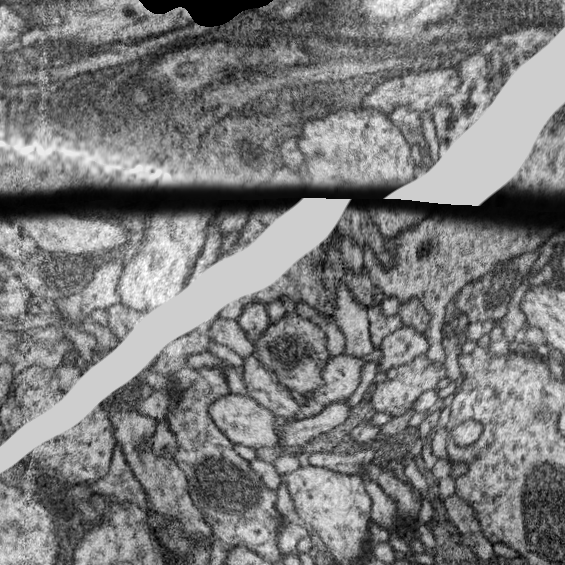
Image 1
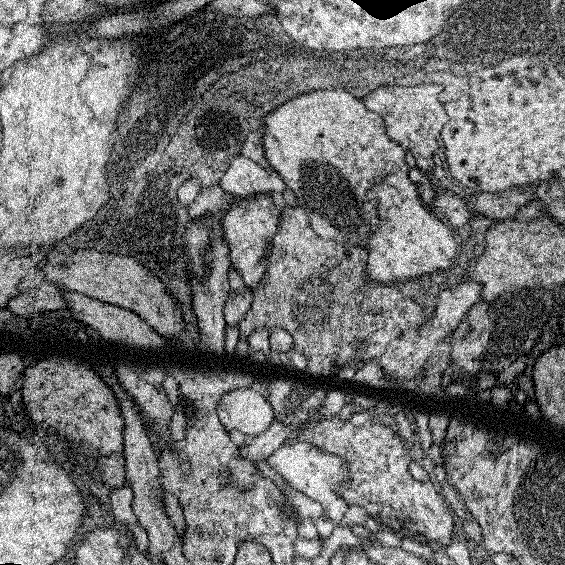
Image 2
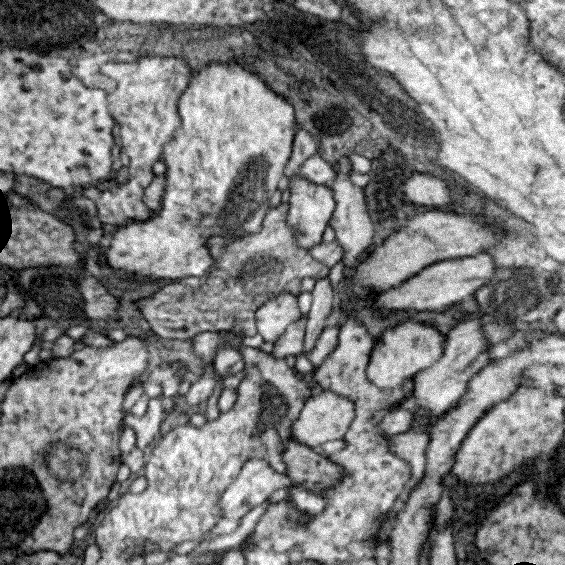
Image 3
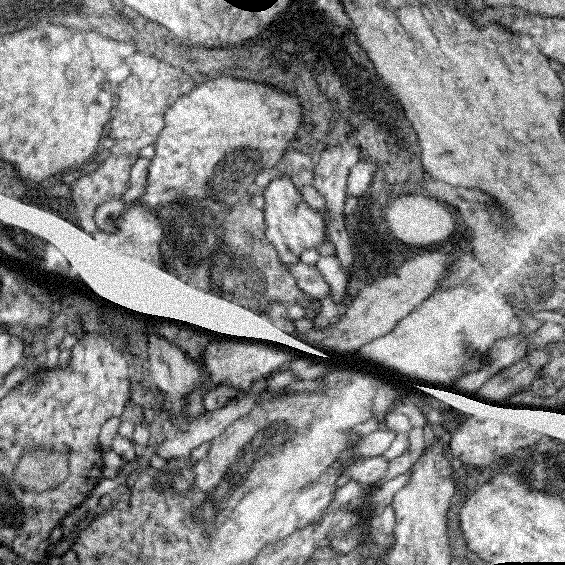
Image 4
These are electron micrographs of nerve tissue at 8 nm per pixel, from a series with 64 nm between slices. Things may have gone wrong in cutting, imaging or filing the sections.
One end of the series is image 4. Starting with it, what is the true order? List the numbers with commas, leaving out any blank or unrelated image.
4, 3, 2, 1

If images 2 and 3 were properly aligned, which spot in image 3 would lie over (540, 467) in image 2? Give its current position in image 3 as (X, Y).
(24, 479)

